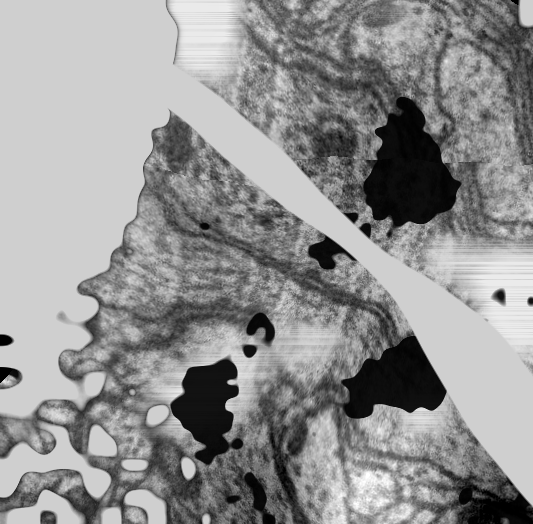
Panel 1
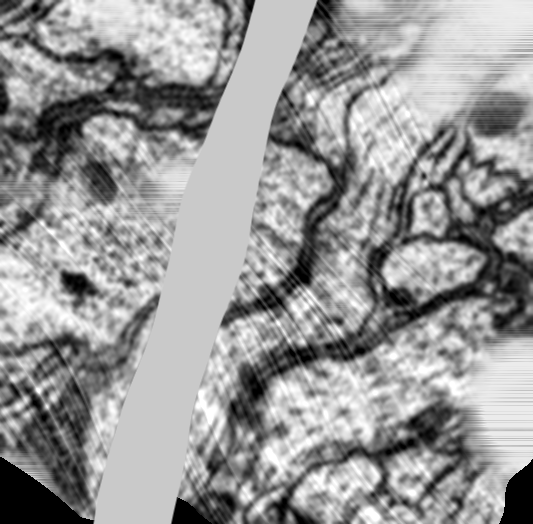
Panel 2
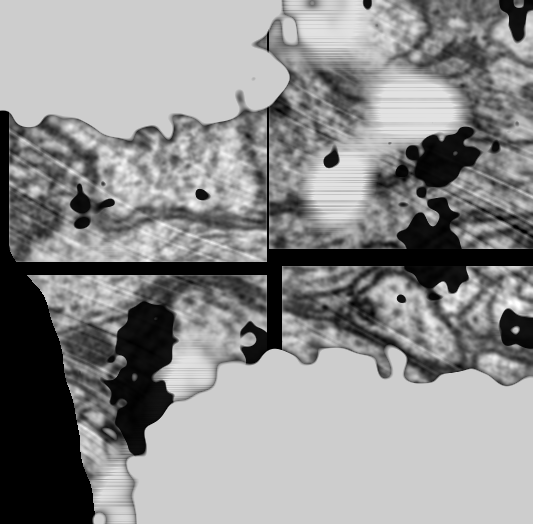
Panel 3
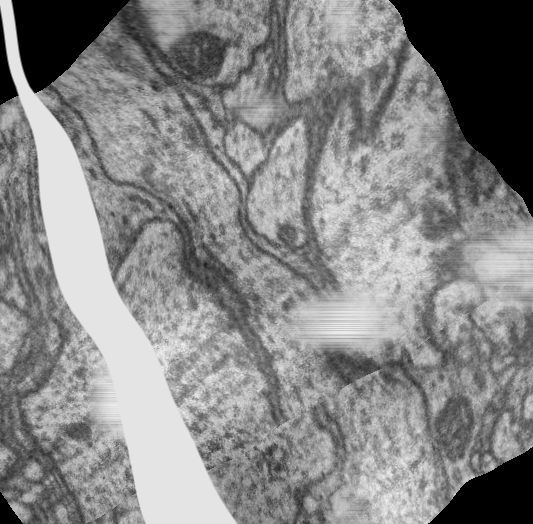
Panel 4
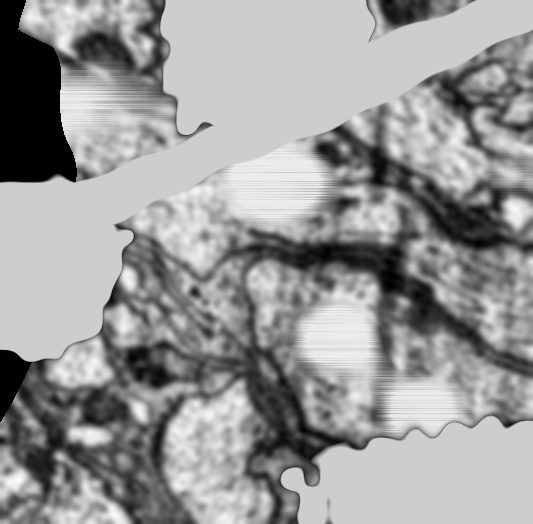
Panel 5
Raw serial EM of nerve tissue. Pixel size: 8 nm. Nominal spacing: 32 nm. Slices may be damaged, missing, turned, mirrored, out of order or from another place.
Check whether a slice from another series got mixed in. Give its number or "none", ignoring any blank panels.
none

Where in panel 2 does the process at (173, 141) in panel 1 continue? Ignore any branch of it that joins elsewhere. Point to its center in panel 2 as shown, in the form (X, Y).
(89, 267)

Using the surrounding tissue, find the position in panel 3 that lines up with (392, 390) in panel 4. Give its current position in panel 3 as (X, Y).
(137, 289)

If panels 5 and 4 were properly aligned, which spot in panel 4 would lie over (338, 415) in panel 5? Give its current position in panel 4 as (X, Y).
(55, 414)

